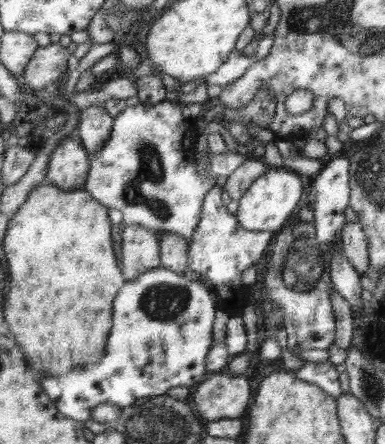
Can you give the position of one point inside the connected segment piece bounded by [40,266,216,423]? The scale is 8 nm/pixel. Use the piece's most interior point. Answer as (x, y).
(163, 334)

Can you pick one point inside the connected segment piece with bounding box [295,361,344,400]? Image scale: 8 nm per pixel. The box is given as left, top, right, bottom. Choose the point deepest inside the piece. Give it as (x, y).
(326, 376)

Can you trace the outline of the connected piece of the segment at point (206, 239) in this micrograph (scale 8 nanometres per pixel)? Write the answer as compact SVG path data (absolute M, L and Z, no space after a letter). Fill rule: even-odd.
M216 185L211 188L204 200L198 228L190 237L187 264L192 272L209 282L209 286L216 291L216 300L219 300L221 308L228 311L230 317L242 316L243 307L248 302L246 286L242 284L242 272L262 258L274 236L266 230L249 231L236 217L224 208L220 187Z

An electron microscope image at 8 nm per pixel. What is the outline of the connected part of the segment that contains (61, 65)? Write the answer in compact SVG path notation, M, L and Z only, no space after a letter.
M59 43L39 47L24 69L22 79L30 88L44 89L46 84L66 74L69 56L66 46Z

